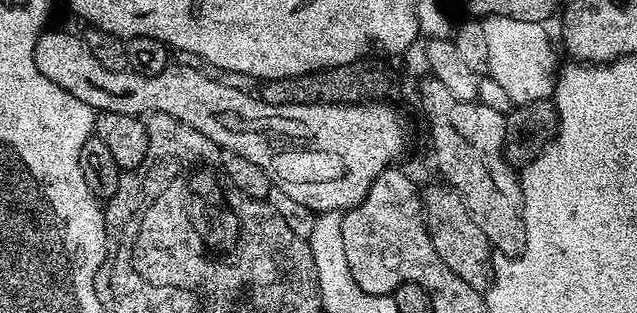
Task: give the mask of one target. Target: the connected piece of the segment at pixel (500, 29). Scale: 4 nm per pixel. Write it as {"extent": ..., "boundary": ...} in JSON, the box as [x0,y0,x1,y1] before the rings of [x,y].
{"extent":[482,16,557,105],"boundary":[[[500,16],[486,17],[482,26],[491,59],[489,74],[505,89],[505,94],[509,94],[512,105],[551,100],[555,94],[557,67],[555,68],[555,52],[551,49],[546,27],[537,22],[517,22],[517,18]]]}

